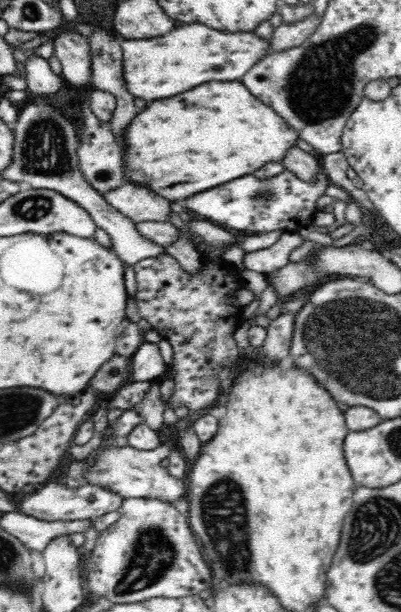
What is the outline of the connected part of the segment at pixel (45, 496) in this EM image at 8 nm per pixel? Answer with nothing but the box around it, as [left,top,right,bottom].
[16,483,126,522]

